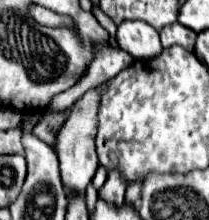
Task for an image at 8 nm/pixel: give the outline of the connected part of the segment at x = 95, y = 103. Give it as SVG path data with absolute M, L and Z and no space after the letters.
M105 82L87 90L73 104L67 122L63 124L61 132L57 134L55 150L57 150L59 164L61 164L61 180L67 188L67 192L85 192L87 184L93 180L93 176L97 172L99 162L97 162L97 152L95 152L95 134L97 134L97 108L99 108L99 98L101 98L103 86L105 86Z

